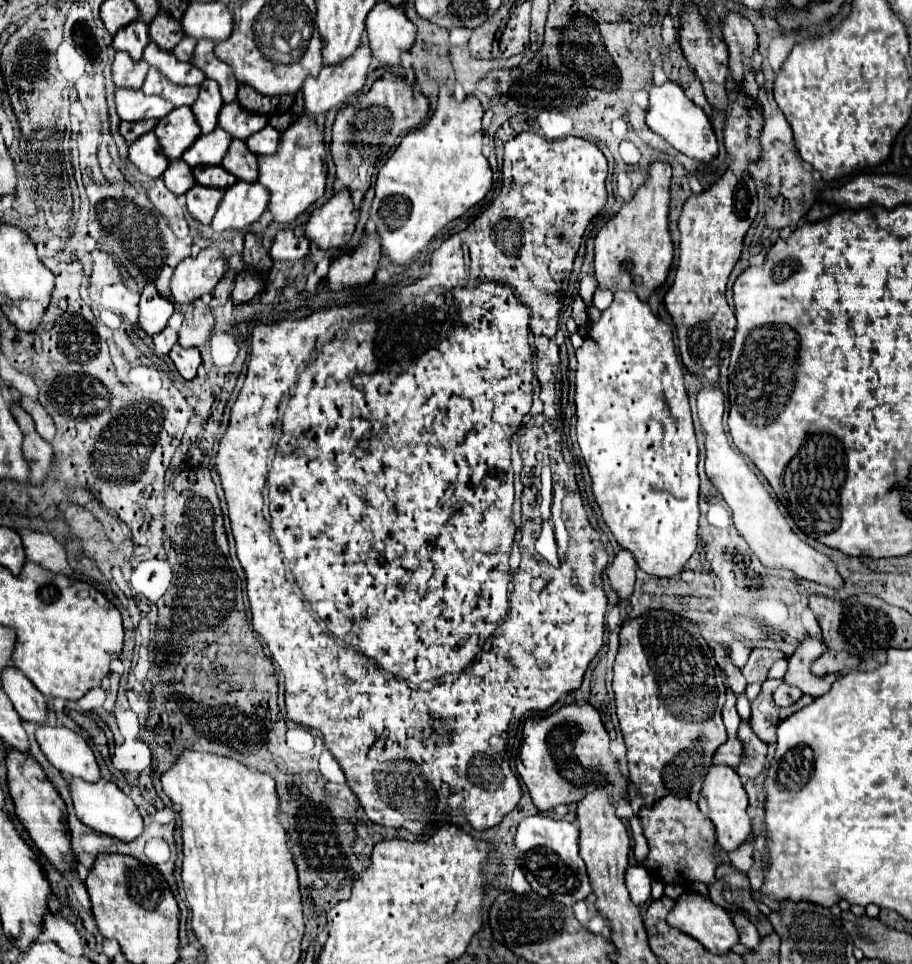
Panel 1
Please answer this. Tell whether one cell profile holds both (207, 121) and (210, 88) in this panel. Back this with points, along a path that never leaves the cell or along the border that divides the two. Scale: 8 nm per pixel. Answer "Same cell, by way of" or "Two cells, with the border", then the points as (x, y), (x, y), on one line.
Same cell, by way of (215, 99)

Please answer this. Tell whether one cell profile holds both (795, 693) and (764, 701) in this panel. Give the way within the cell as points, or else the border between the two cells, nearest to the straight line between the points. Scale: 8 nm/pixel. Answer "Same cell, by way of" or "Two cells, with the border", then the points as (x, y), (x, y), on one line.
Two cells, with the border (777, 706), (775, 704), (775, 701), (773, 700), (772, 695), (773, 692), (781, 684), (784, 683)

